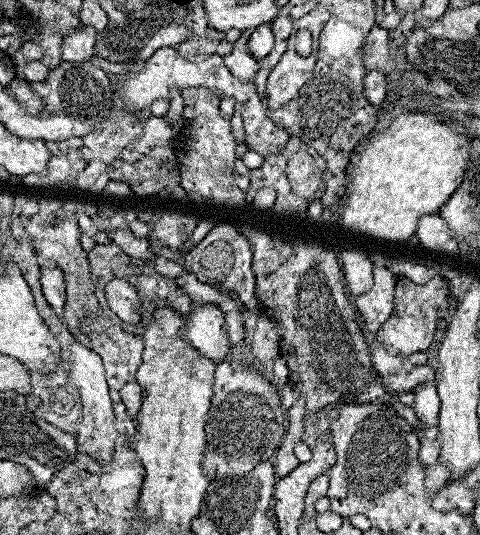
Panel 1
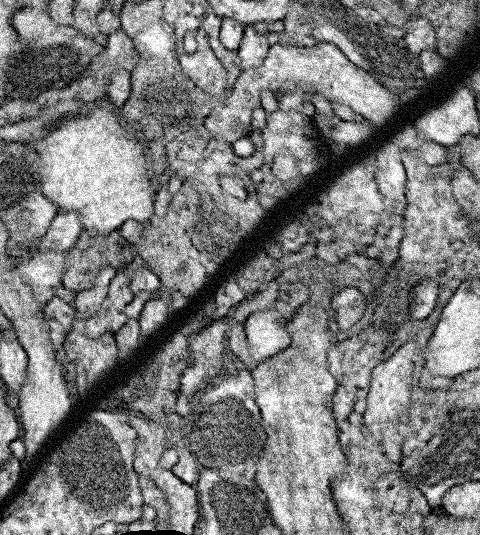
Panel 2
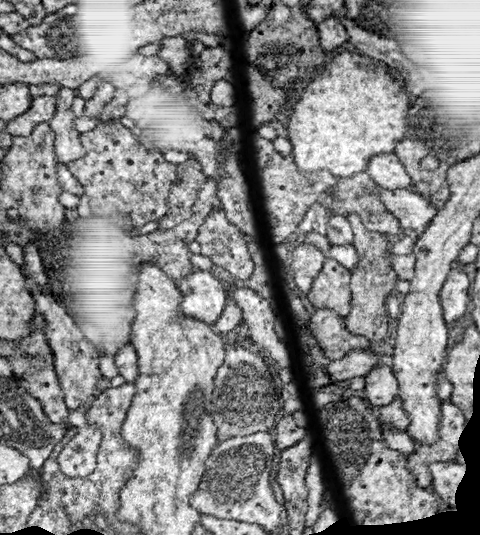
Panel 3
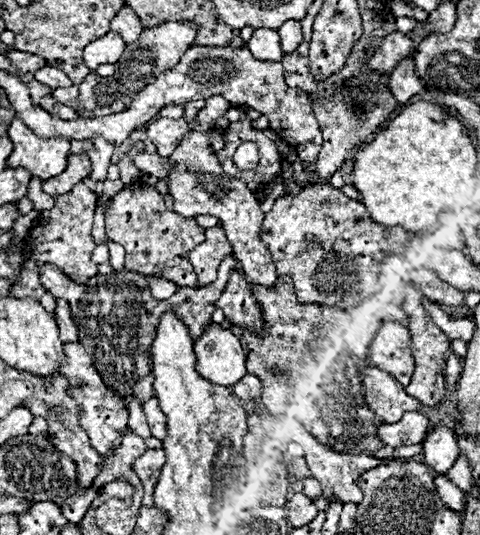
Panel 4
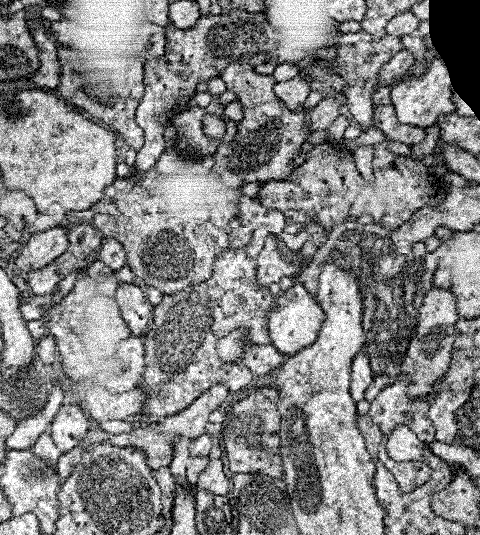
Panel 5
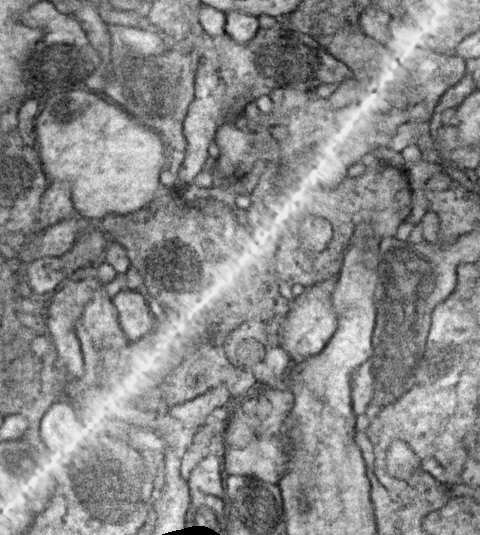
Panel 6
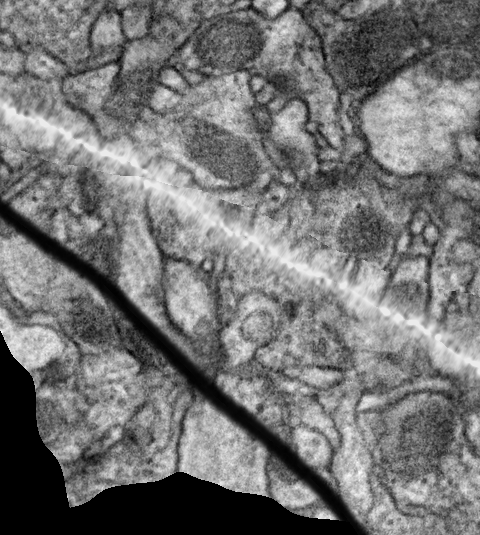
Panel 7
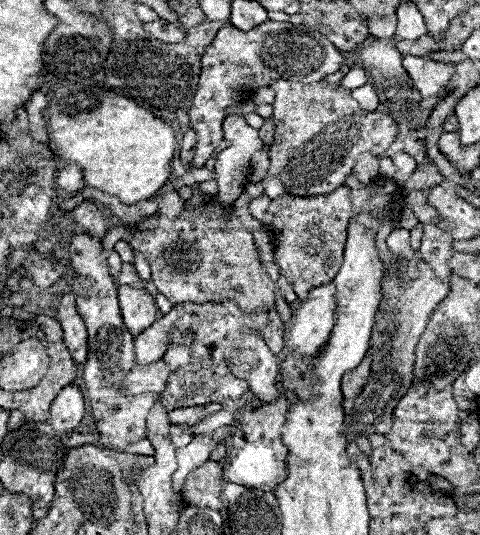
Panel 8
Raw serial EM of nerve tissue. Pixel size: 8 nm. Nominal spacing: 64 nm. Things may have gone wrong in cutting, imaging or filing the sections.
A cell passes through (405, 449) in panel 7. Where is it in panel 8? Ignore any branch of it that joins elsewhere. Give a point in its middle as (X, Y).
(90, 519)

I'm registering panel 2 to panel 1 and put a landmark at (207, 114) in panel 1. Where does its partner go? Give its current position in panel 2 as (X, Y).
(289, 108)

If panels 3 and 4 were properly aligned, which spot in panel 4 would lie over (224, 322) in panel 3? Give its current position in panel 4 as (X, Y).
(246, 387)

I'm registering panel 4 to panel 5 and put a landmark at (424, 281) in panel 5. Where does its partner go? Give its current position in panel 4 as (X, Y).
(82, 326)

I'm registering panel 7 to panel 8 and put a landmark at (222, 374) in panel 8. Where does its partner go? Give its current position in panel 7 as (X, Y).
(280, 338)

